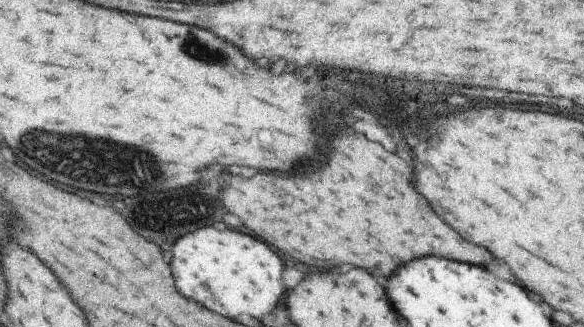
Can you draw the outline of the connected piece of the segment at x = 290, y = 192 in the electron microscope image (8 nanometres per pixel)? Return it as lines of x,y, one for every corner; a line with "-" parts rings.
350,128
338,130
328,144
328,158
324,158
316,168
294,174
296,176
268,172
266,176
266,172
256,172
252,180
226,174
224,180
228,186
222,192
220,202
230,214
242,220
246,230
304,266
330,270
340,264
350,264
368,270
372,276
388,278
396,268
420,256
442,256
446,260
460,260
474,266
484,266
492,260
484,248
458,238
458,234
434,214
424,196
414,190
412,170
398,156
388,154
380,144
368,142

